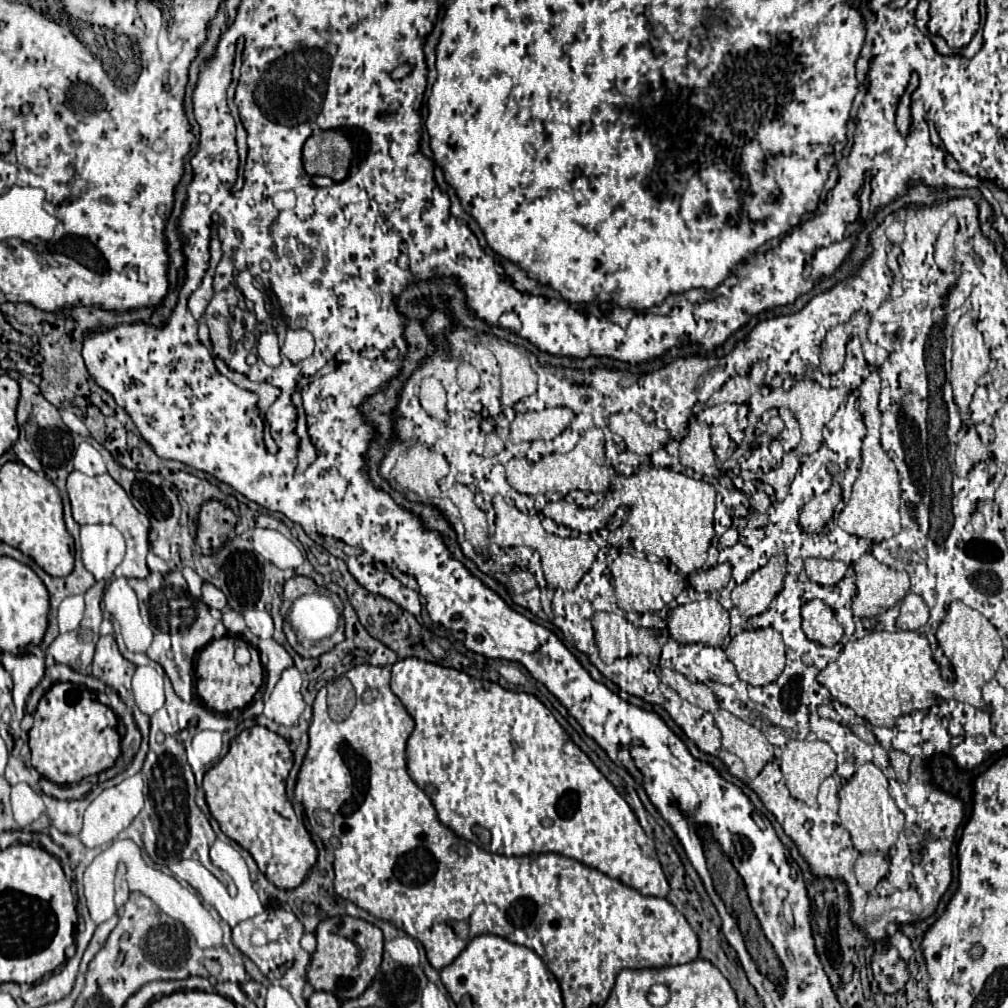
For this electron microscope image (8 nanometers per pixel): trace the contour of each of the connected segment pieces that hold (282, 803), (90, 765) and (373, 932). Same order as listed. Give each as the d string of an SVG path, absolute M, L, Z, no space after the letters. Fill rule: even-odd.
M253 725L249 729L243 729L235 739L231 739L229 753L219 763L215 763L205 773L203 779L203 791L210 814L217 819L221 831L233 841L237 841L243 849L247 849L253 855L255 863L259 865L259 871L279 889L299 887L299 883L303 883L309 869L317 861L317 847L311 841L311 835L305 829L303 821L297 819L293 805L285 795L285 779L291 767L293 767L293 753L287 741L281 735L269 731L267 727Z
M55 683L39 701L33 713L35 723L29 729L29 747L33 755L33 767L47 779L59 785L79 783L83 777L97 775L117 761L119 733L117 715L111 707L103 705L97 695L75 683Z
M349 915L327 917L319 923L317 931L317 951L311 955L311 963L307 969L307 981L315 991L333 993L339 1001L359 997L371 979L375 977L381 957L383 957L383 933L375 925L353 919Z

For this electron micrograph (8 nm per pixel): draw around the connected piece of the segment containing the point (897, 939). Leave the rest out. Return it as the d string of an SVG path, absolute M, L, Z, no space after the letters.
M900 931L890 937L889 943L897 948L899 957L903 957L903 959L909 959L913 955L914 950L910 939Z

